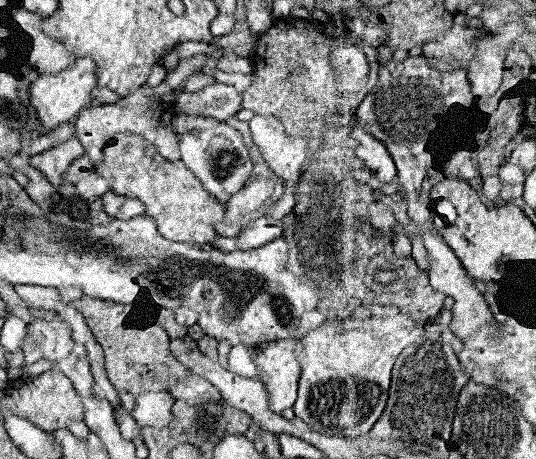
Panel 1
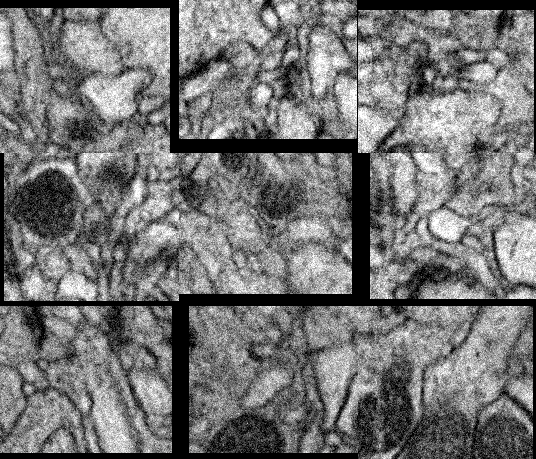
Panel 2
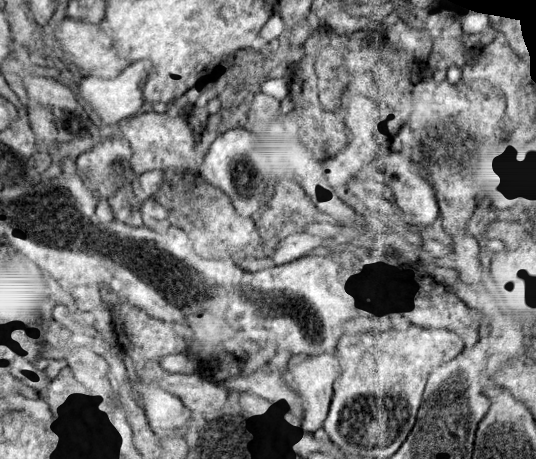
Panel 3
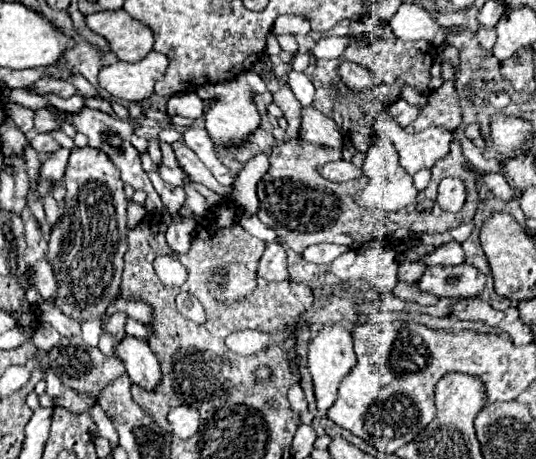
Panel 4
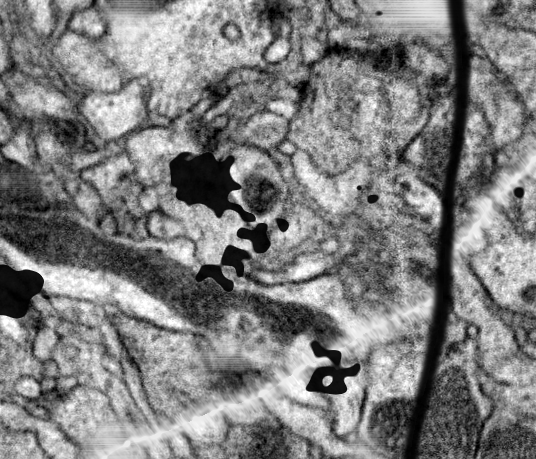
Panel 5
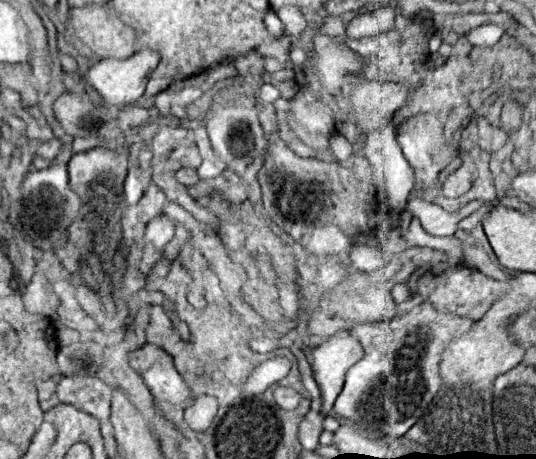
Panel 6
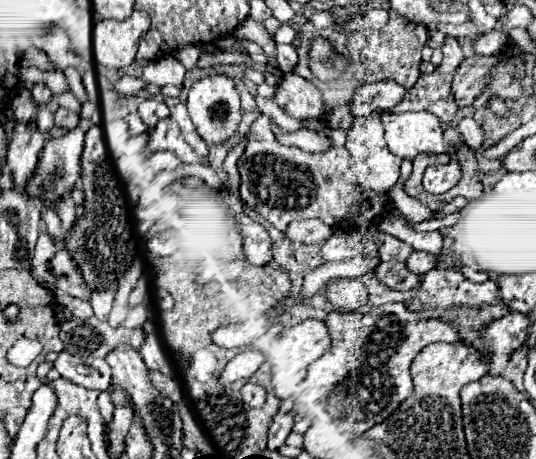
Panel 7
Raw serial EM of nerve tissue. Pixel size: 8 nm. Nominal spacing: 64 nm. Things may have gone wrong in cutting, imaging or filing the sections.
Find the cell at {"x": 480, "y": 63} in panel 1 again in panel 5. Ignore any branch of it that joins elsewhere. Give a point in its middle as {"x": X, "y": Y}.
{"x": 508, "y": 129}

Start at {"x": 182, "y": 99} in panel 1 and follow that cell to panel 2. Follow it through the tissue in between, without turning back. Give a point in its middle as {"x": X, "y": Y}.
{"x": 262, "y": 95}

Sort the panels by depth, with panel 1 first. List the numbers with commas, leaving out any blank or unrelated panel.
1, 5, 3, 2, 6, 7, 4

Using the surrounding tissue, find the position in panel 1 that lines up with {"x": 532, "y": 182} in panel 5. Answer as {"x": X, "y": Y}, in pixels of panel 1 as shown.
{"x": 494, "y": 150}

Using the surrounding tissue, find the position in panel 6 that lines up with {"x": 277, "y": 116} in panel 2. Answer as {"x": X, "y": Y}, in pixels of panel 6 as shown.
{"x": 286, "y": 116}

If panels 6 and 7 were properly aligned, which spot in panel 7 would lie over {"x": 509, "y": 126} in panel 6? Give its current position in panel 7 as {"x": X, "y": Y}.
{"x": 500, "y": 130}

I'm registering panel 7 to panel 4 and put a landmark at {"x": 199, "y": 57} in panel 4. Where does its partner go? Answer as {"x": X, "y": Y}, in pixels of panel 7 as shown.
{"x": 181, "y": 17}

